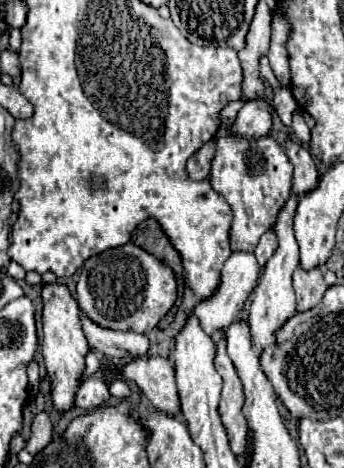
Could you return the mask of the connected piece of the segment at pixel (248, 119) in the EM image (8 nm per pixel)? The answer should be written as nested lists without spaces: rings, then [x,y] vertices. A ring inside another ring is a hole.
[[[248,100],[234,120],[234,132],[248,138],[266,136],[272,128],[272,112],[266,100]]]

